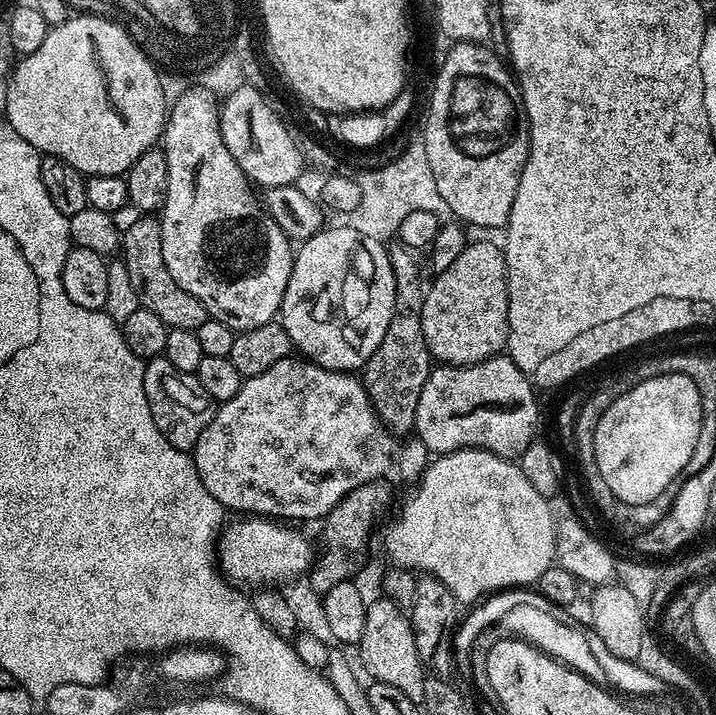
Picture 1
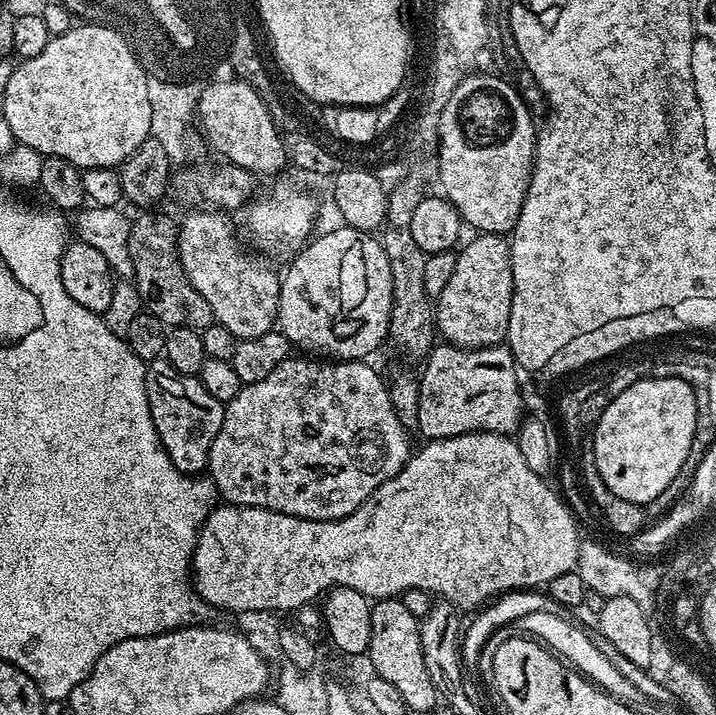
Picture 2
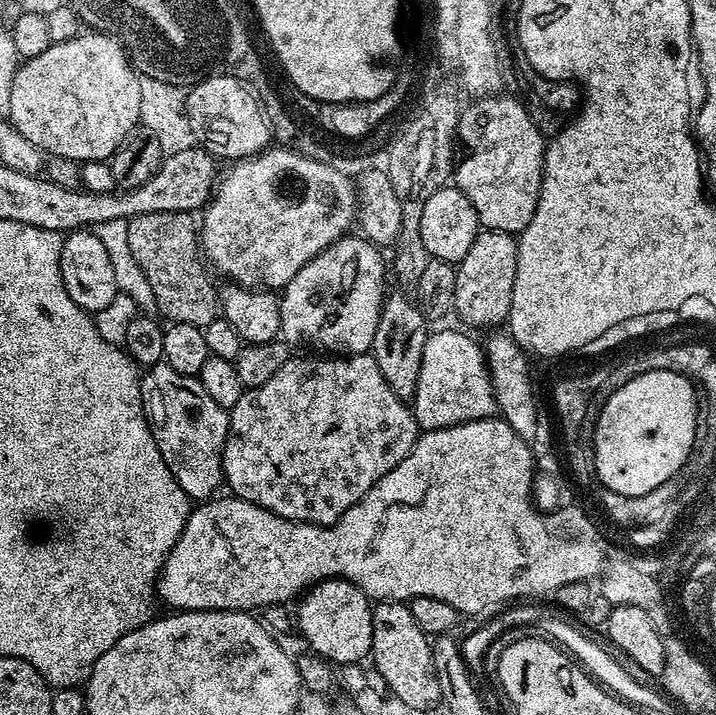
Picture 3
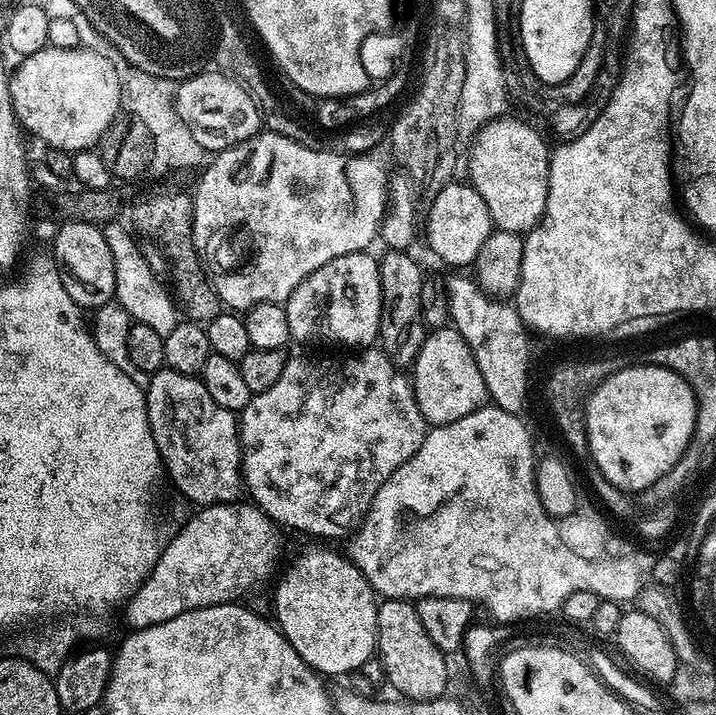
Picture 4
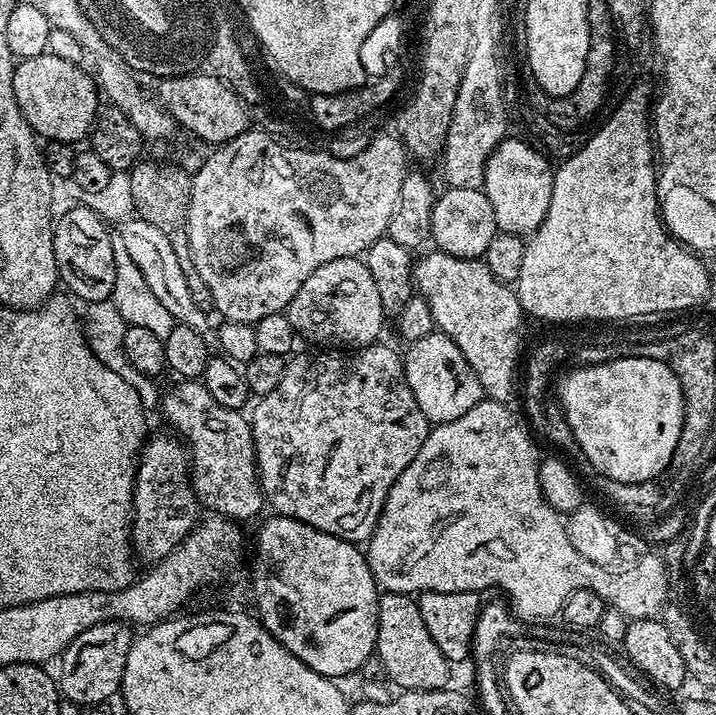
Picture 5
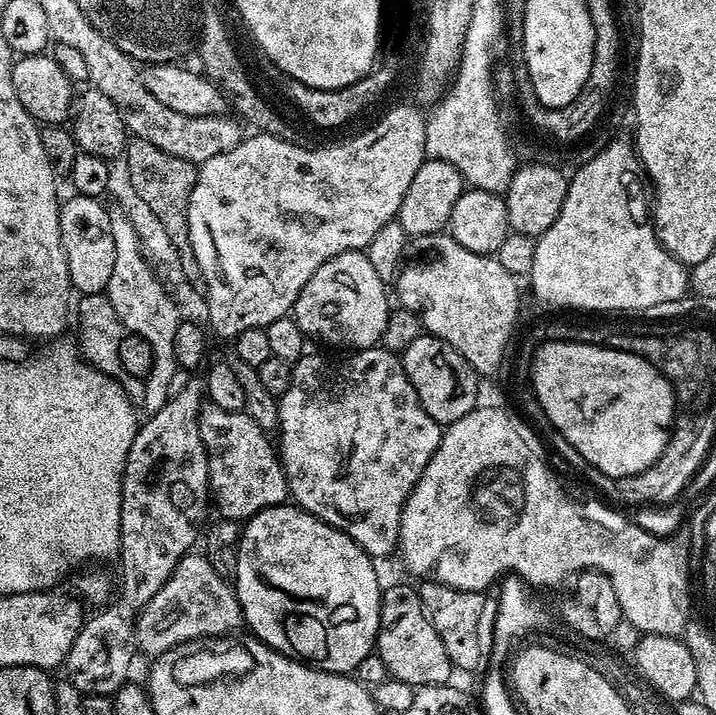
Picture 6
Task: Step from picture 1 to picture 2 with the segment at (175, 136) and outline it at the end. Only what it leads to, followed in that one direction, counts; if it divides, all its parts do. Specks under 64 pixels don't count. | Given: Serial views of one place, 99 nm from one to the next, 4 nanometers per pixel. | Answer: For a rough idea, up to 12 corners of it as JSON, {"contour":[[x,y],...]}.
{"contour":[[220,210],[178,224],[190,286],[237,341],[273,331],[281,277]]}

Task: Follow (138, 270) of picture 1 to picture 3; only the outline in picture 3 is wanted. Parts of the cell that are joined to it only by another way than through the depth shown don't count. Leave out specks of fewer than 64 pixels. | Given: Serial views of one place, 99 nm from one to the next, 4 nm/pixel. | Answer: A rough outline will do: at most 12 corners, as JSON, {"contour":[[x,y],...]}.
{"contour":[[186,212],[128,221],[155,311],[205,328],[218,288]]}

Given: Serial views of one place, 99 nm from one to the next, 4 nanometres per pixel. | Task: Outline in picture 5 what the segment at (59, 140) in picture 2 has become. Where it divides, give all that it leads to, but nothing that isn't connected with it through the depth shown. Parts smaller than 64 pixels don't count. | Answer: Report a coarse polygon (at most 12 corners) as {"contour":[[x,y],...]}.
{"contour":[[47,54],[15,65],[14,98],[37,137],[91,133],[98,85]]}

